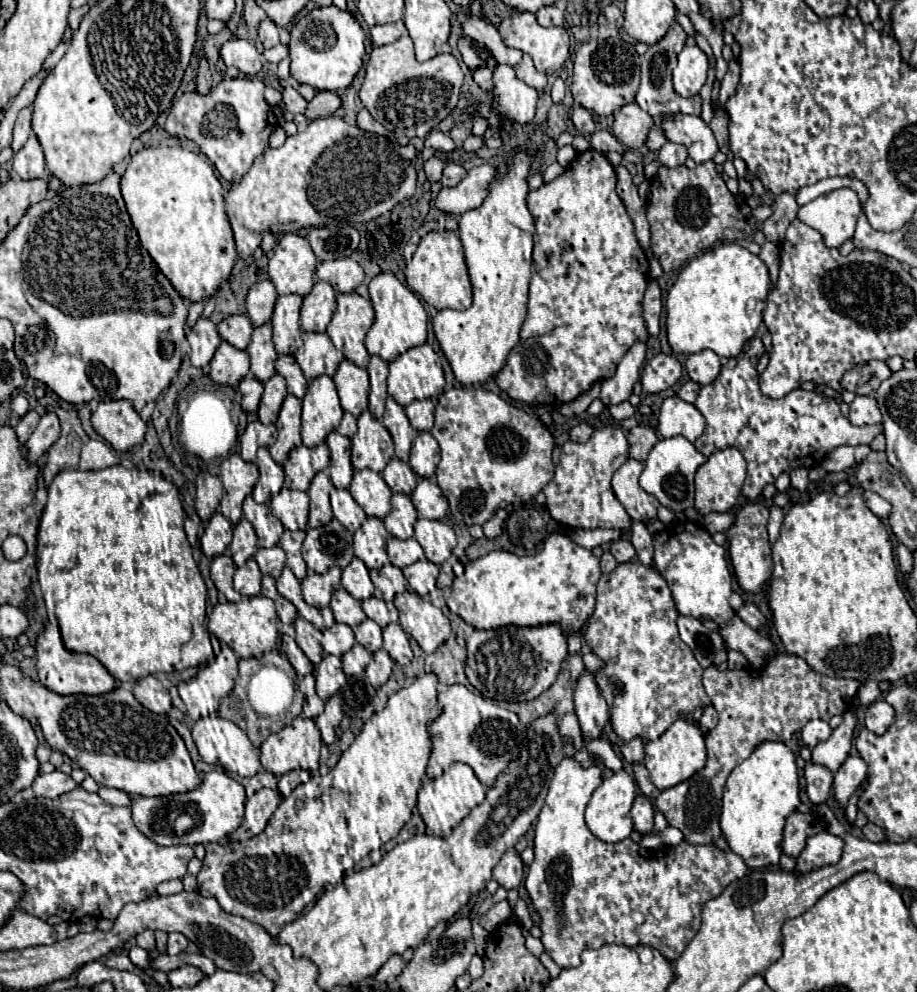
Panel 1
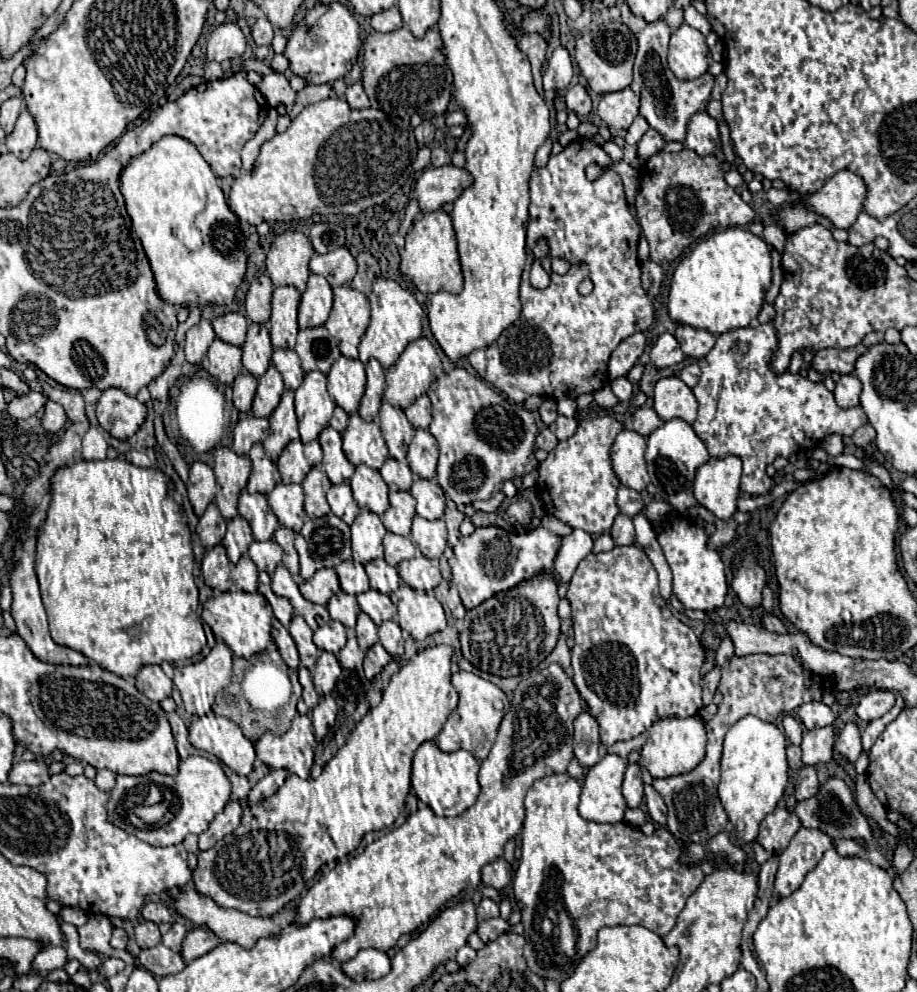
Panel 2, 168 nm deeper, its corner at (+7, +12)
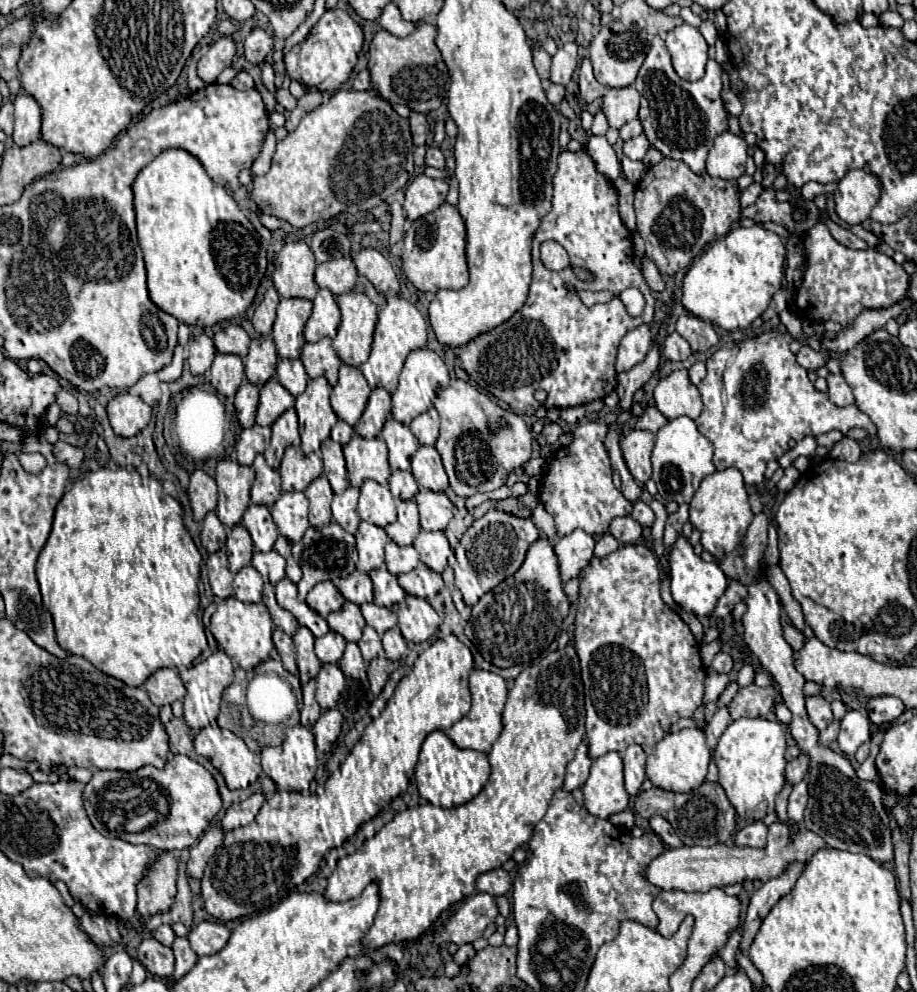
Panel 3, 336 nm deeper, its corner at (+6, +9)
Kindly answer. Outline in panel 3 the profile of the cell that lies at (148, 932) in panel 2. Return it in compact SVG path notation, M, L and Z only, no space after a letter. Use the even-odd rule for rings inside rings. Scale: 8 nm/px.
M159 926L159 928L153 932L153 938L155 938L157 942L161 942L163 946L171 946L173 940L175 940L175 934L173 934L171 926Z

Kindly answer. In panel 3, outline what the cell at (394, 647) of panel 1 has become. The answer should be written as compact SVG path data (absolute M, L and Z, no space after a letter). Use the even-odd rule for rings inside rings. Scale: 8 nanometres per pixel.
M395 626L395 628L391 628L391 630L387 630L383 636L381 636L381 640L383 640L383 648L385 648L385 654L387 654L387 658L391 658L391 660L395 660L395 662L401 662L401 660L405 660L407 658L407 644L405 644L405 638L403 638L403 634L401 634L401 630Z

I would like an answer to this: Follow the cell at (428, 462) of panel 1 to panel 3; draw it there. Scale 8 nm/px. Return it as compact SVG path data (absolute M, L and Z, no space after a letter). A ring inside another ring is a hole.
M419 446L411 458L411 472L421 488L443 492L447 484L447 474L441 464L441 456L433 446Z

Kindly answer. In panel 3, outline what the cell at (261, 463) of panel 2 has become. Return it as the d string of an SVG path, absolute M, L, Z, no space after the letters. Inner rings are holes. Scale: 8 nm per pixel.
M261 454L255 456L253 470L255 470L255 482L251 488L251 502L271 506L281 494L281 476L277 470L267 466Z

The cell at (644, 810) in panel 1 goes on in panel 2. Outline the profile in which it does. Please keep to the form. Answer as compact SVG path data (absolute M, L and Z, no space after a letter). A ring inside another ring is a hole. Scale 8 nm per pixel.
M628 763L626 775L624 775L624 785L622 785L622 795L628 803L628 807L640 807L642 797L644 797L644 783L640 777L638 763Z

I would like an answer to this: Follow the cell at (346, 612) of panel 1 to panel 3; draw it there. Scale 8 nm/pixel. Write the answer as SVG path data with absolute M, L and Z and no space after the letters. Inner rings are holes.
M345 602L341 610L331 612L331 614L327 616L327 624L331 626L331 630L339 632L345 640L359 642L361 630L363 630L363 626L365 626L365 620L363 620L361 610L359 610L357 604Z

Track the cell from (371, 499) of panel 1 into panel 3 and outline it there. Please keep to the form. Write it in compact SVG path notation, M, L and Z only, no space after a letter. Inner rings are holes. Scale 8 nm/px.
M365 480L361 484L361 496L357 512L361 520L367 520L375 526L387 526L395 520L395 502L387 486L377 484L375 480Z

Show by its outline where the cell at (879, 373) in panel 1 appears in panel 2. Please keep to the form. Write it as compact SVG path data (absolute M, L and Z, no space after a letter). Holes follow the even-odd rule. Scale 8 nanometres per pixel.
M820 349L814 353L812 357L812 365L810 369L814 371L820 371L820 373L832 373L832 371L838 371L842 375L846 373L852 373L854 371L854 361L860 353L856 353L856 349Z

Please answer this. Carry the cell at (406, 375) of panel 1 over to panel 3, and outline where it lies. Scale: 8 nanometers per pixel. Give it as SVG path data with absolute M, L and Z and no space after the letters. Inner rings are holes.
M429 348L413 350L405 360L403 372L399 376L399 386L391 394L391 402L393 402L391 414L393 414L393 418L403 422L403 424L409 424L417 414L425 412L431 406L437 390L441 386L447 386L447 384L449 384L449 372L447 372L445 362Z

